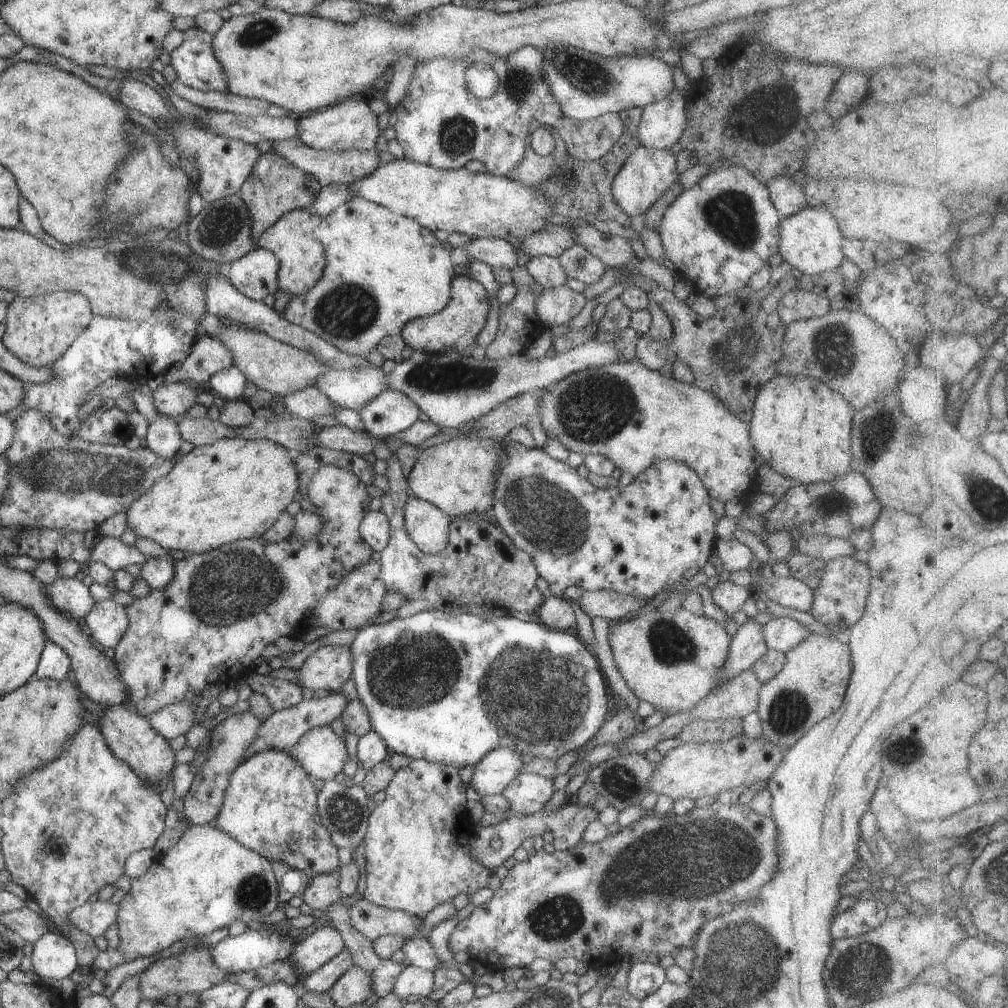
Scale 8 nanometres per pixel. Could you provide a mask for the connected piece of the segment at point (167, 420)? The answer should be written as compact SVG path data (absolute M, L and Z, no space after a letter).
M159 415L148 423L145 446L150 448L156 456L173 458L182 444L178 422L174 417Z

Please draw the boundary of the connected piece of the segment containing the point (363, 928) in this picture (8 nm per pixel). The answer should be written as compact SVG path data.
M366 899L357 900L350 907L350 921L360 934L370 940L391 934L407 939L416 937L424 922L423 917L378 906Z

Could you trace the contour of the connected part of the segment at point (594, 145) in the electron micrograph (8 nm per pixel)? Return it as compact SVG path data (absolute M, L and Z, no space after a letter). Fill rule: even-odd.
M525 46L502 58L486 50L476 50L470 56L456 62L452 62L450 58L435 58L432 62L416 64L412 80L406 88L406 94L395 108L396 116L398 116L398 122L395 125L396 140L404 149L405 158L437 169L454 170L464 168L468 160L478 160L486 166L488 173L508 177L511 170L516 170L516 166L524 160L527 139L530 138L533 129L540 126L551 127L557 131L565 142L567 154L572 158L578 158L580 162L588 162L588 160L594 162L608 154L624 132L624 123L619 113L606 113L583 121L567 118L562 114L556 98L552 96L548 82L544 80L543 64L542 51L532 46ZM474 63L486 63L496 71L500 86L494 96L484 99L476 98L466 86L464 71Z

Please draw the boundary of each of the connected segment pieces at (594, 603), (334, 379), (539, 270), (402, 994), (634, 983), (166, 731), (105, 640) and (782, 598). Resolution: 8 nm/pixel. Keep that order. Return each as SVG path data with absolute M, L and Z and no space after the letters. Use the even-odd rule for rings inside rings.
M584 590L578 601L580 609L591 619L600 616L608 620L636 613L647 603L640 598L632 598L632 594L620 594L613 590Z
M382 367L356 370L330 369L316 380L318 390L332 403L352 410L360 410L364 404L388 390Z
M548 255L532 257L525 266L544 289L566 285L569 279L559 257Z
M408 965L396 977L393 990L401 999L425 1000L432 992L435 972L418 966Z
M637 963L628 973L622 975L628 992L642 1000L667 981L666 969L659 964Z
M196 697L190 701L166 705L162 710L149 715L148 722L167 740L188 734L192 726L196 726L196 710L200 702L200 697Z
M104 599L95 602L82 618L82 623L96 642L100 642L106 649L115 649L124 632L128 630L129 620L125 606L113 599Z
M758 574L755 576L753 586L758 586L767 598L780 606L799 612L811 612L814 589L797 578L776 577L774 575L766 578Z

